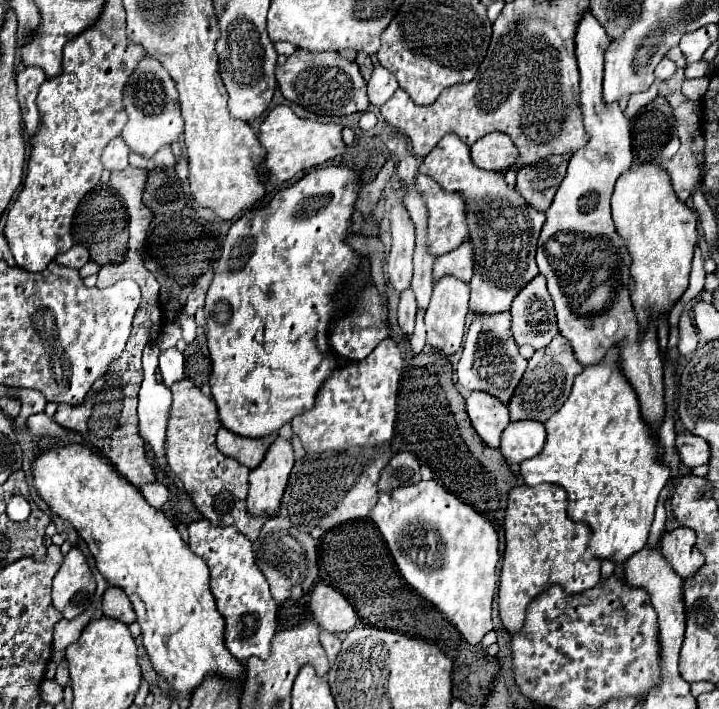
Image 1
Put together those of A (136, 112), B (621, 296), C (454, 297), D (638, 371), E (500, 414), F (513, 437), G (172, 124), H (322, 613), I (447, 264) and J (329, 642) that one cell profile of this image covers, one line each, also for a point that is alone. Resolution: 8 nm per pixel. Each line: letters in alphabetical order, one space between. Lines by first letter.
A G
B D
C
E
F
H
I
J

